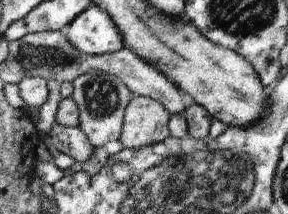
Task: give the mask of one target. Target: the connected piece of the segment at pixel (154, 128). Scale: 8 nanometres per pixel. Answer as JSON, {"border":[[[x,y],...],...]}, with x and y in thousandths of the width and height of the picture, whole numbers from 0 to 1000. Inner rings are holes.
{"border":[[[462,444],[431,514],[417,659],[431,692],[486,696],[566,664],[587,626],[590,523],[556,477]]]}

